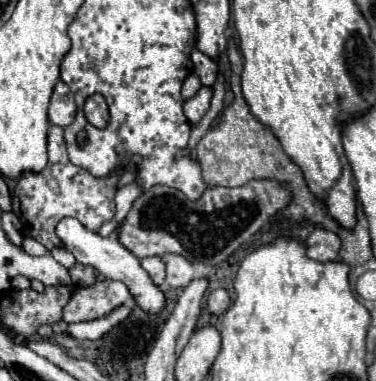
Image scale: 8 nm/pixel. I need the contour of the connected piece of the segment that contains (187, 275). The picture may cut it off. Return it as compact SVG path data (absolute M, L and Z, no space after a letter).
M167 255L163 257L165 265L167 265L167 287L173 289L183 289L185 285L189 285L189 281L193 279L193 265L179 255Z

